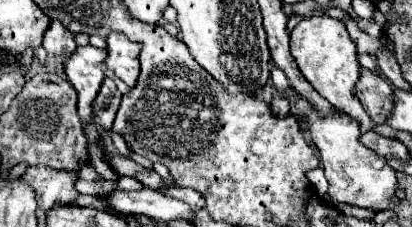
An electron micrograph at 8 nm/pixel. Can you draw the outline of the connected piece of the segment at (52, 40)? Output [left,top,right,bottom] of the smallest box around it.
[44,21,76,57]

